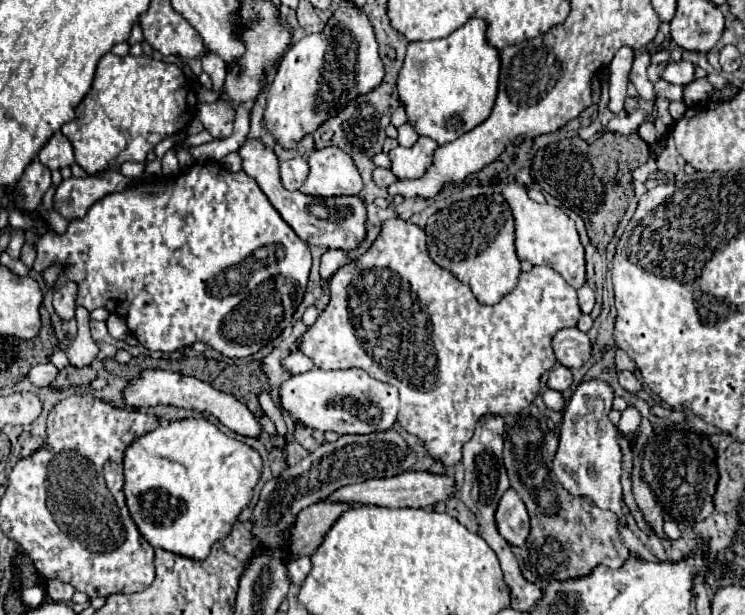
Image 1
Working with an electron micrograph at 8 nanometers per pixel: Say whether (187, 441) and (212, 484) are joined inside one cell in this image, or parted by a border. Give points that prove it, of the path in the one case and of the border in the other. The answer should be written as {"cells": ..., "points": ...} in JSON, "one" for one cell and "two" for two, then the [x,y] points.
{"cells":"one","points":[[216,468]]}

